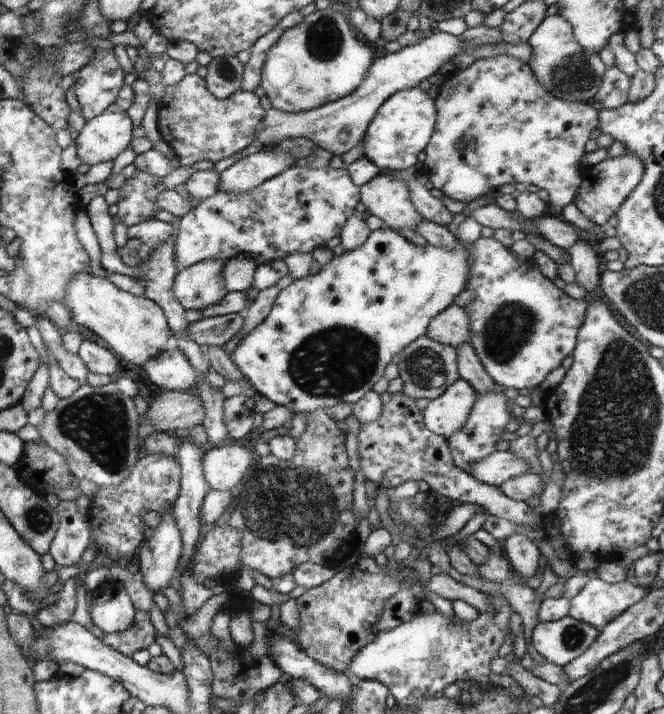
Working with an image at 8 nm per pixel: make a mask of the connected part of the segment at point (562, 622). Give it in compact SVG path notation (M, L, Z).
M566 615L557 621L540 621L531 640L548 663L565 667L597 639L599 630L591 624Z

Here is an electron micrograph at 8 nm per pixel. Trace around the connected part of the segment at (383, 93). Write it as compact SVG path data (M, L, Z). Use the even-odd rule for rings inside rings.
M443 27L443 31L438 34L430 33L427 37L422 37L421 42L416 45L402 47L399 52L387 53L380 58L375 58L362 84L351 95L345 96L343 99L299 113L282 112L274 108L268 109L253 138L260 140L264 148L268 147L268 144L276 146L286 139L308 139L312 144L316 143L320 149L341 157L342 154L360 144L370 121L388 97L395 92L418 87L423 80L439 72L445 62L460 57L460 52L465 53L463 58L466 61L507 54L527 63L531 57L531 46L528 43L507 44L502 42L495 46L482 45L471 49L470 54L466 54L464 45L465 43L460 40L459 36L447 33L447 29Z

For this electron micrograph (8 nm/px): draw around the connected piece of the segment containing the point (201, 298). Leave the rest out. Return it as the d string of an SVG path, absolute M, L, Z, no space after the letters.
M210 259L177 271L173 293L186 311L212 306L228 292L223 275L225 264L224 259Z

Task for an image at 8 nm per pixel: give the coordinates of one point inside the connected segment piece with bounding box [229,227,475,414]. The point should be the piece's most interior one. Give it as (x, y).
(328, 337)

